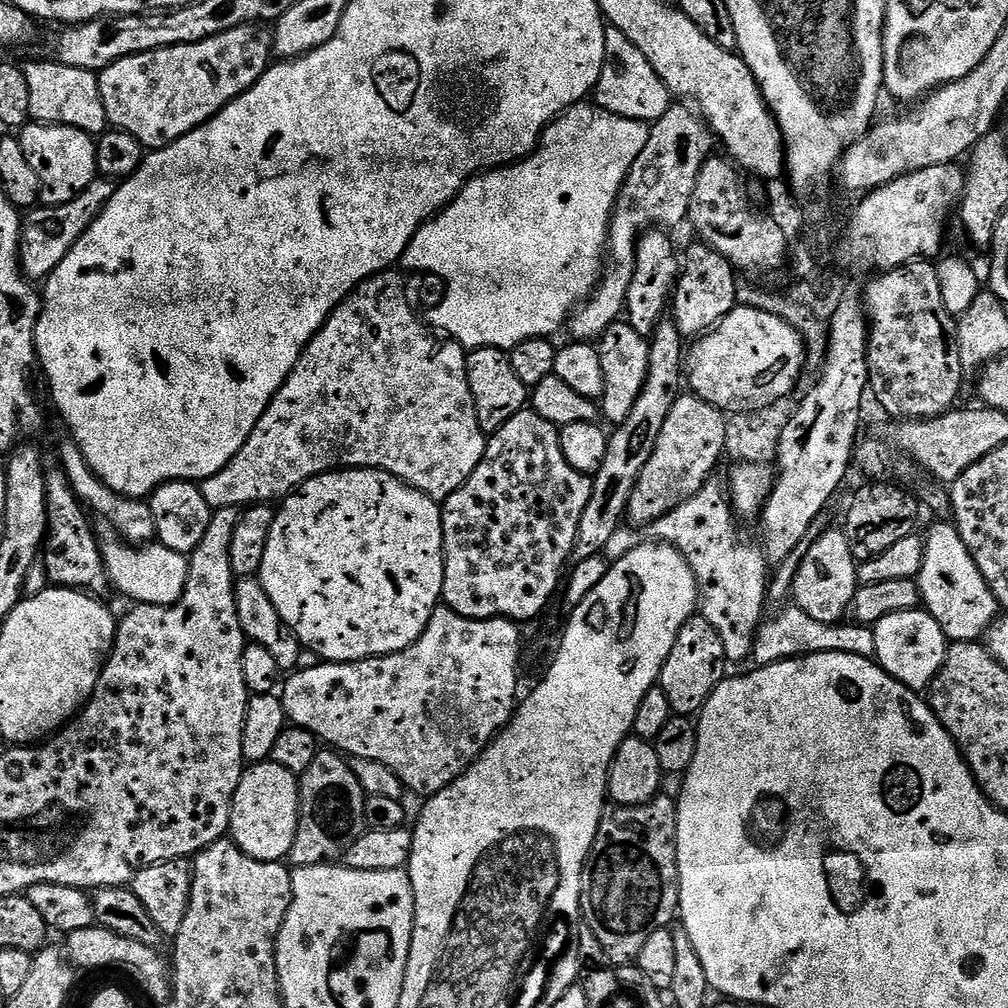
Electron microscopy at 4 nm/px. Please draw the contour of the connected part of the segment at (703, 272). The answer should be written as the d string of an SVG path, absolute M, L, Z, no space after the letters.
M695 242L688 248L688 257L682 260L680 279L676 281L676 291L670 301L670 319L678 326L685 338L699 338L712 331L726 314L737 307L736 289L738 273L718 250L703 242Z

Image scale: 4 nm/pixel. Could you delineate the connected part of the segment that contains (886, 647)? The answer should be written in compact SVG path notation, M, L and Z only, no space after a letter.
M926 610L883 616L874 625L874 642L876 663L898 682L913 690L927 689L931 685L932 679L940 673L950 647L942 626L938 626L938 622L934 622L934 618Z

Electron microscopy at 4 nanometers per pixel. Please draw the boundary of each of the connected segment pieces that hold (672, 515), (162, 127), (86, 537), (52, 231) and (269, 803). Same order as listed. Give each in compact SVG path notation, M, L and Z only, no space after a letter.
M712 477L702 490L649 525L651 539L679 550L696 576L700 590L700 614L718 633L729 662L751 657L753 638L762 623L769 567L763 551L746 544L734 525L736 518L725 483Z
M243 24L234 30L226 30L214 34L214 38L206 38L202 42L194 42L193 44L179 44L178 46L166 46L158 50L150 50L142 54L134 54L122 58L118 62L114 62L109 68L104 68L98 73L100 78L100 89L102 90L102 106L106 106L106 118L109 125L117 132L125 132L126 134L134 134L134 138L138 138L138 142L146 150L155 150L157 148L165 148L168 144L172 144L178 138L182 138L186 134L190 134L198 126L202 126L210 118L214 118L221 112L226 105L234 102L234 98L238 98L246 90L250 90L250 86L254 86L254 82L258 82L258 78L262 78L262 74L268 69L274 60L274 36L271 31L268 32L267 27L260 24Z
M59 470L47 473L47 498L48 498L48 528L47 539L43 543L42 566L44 572L49 576L51 583L57 588L74 588L89 593L97 598L107 597L110 592L108 575L104 569L104 559L100 554L100 543L98 536L92 533L92 524L88 521L85 507L82 501L76 497L70 482L66 482L66 474Z
M97 178L74 198L65 204L59 204L53 208L47 206L37 206L23 217L20 226L20 266L29 281L43 282L47 280L54 269L66 258L66 254L82 238L82 234L92 225L93 216L114 198L117 185L103 178Z
M271 762L245 767L232 799L230 839L255 860L280 862L294 846L298 830L300 781L286 766Z

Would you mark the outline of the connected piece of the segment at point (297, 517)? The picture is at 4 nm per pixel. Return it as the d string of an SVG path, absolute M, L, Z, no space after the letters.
M345 468L335 472L323 472L322 475L315 476L312 480L305 480L295 492L289 492L279 505L276 517L274 518L274 526L270 530L270 542L266 542L266 554L262 557L262 566L258 573L259 582L266 590L266 594L270 594L270 602L274 602L274 610L278 610L278 614L282 614L282 622L286 622L286 626L298 637L301 645L307 651L309 648L316 655L316 658L319 658L321 661L330 664L349 664L350 662L373 660L376 656L389 656L395 652L401 652L406 650L406 646L418 642L418 638L426 630L426 626L430 622L433 610L441 603L444 594L444 535L442 534L441 511L441 505L437 501L430 499L430 497L422 494L416 488L411 488L409 484L405 484L398 477L391 476L388 472L379 472L377 468Z

